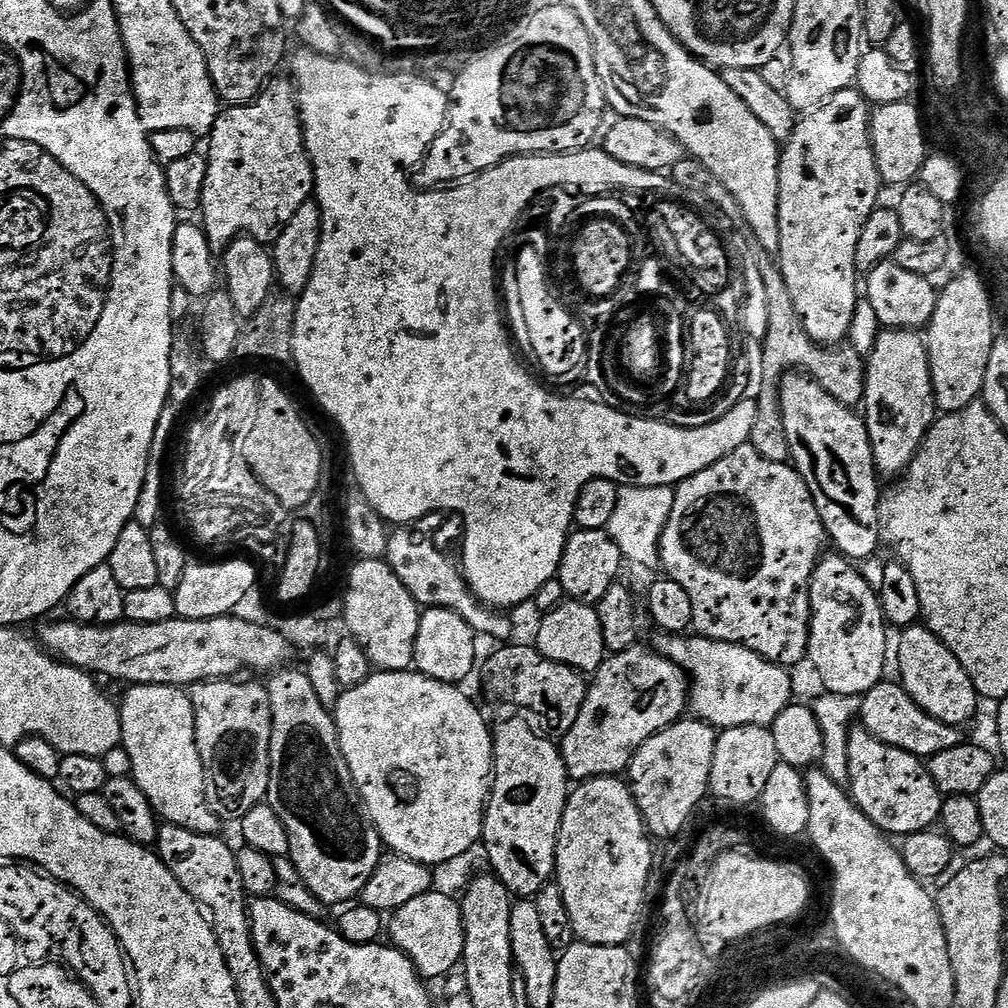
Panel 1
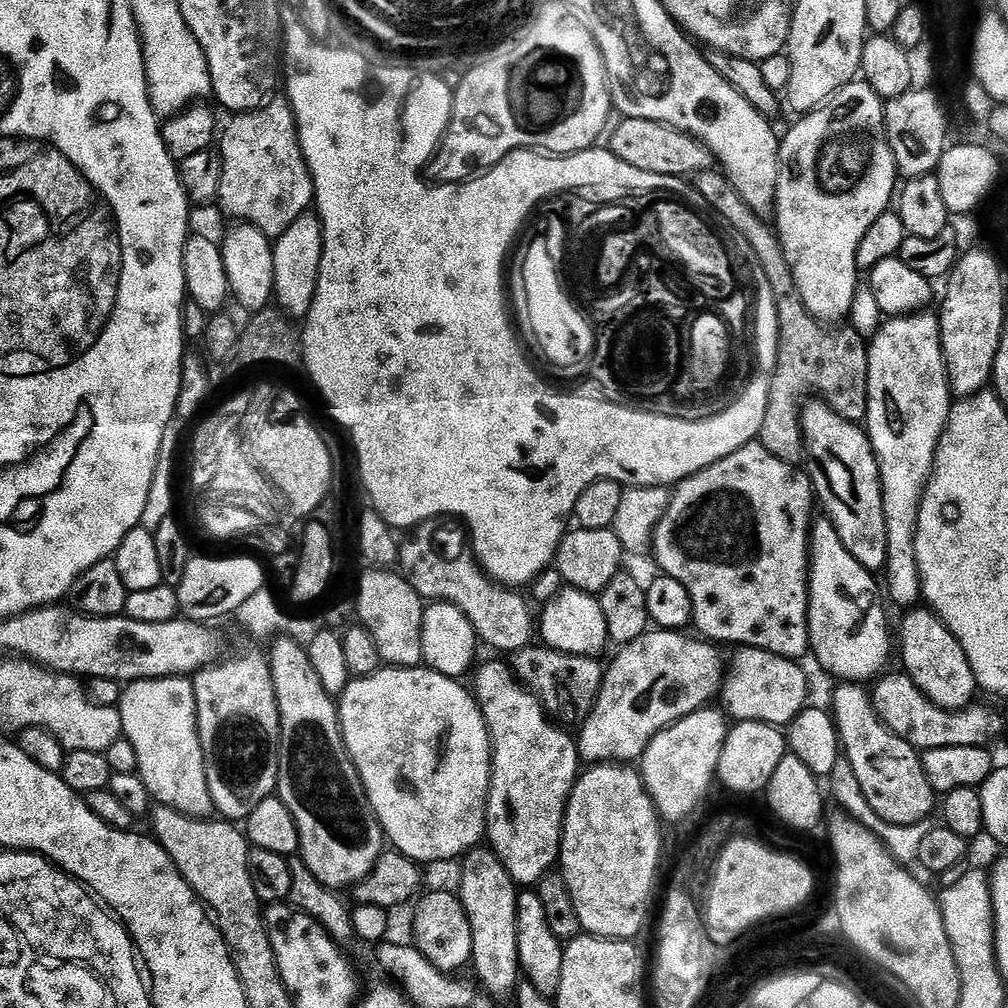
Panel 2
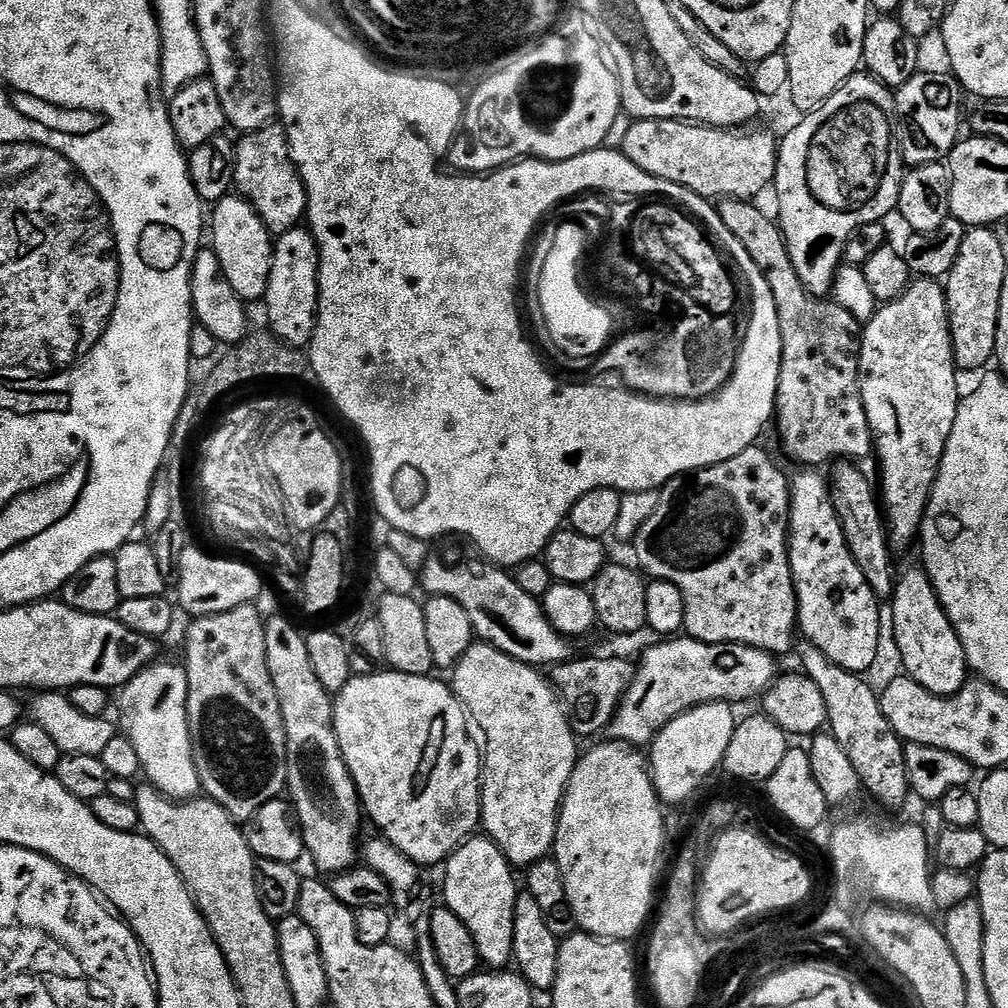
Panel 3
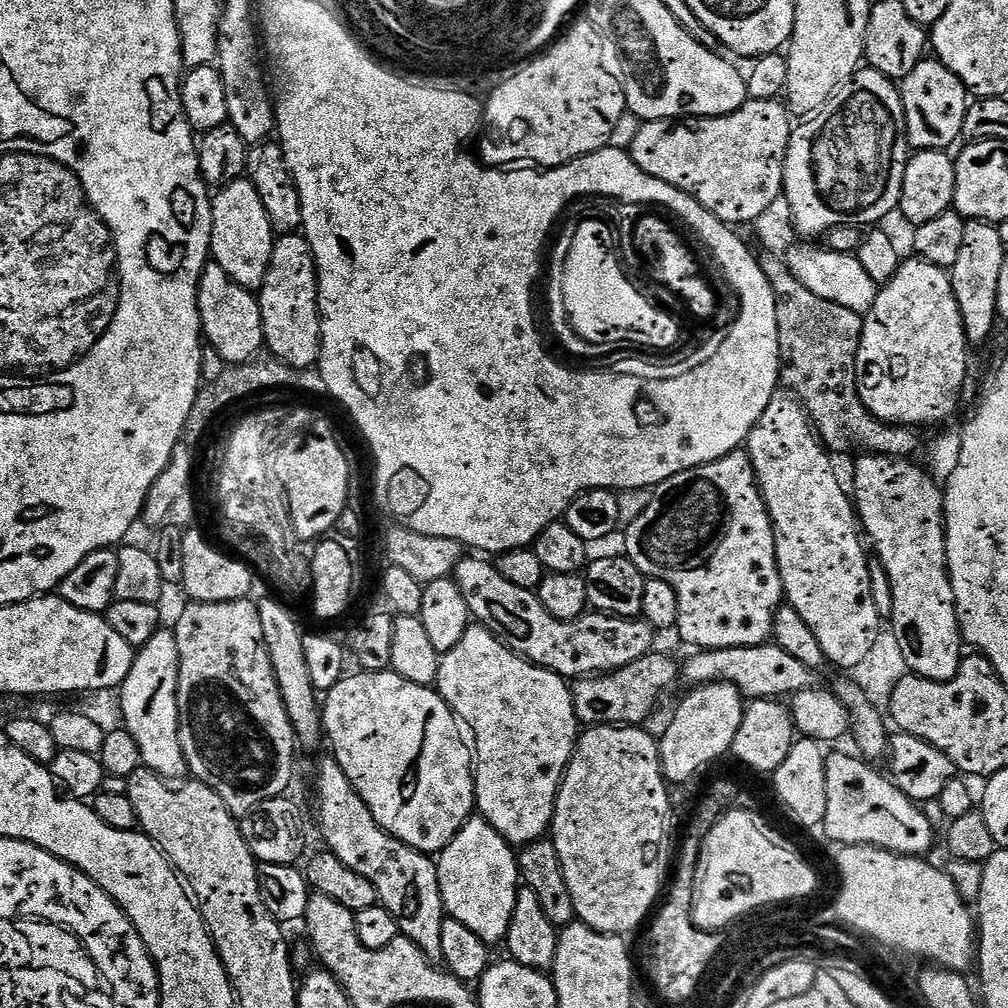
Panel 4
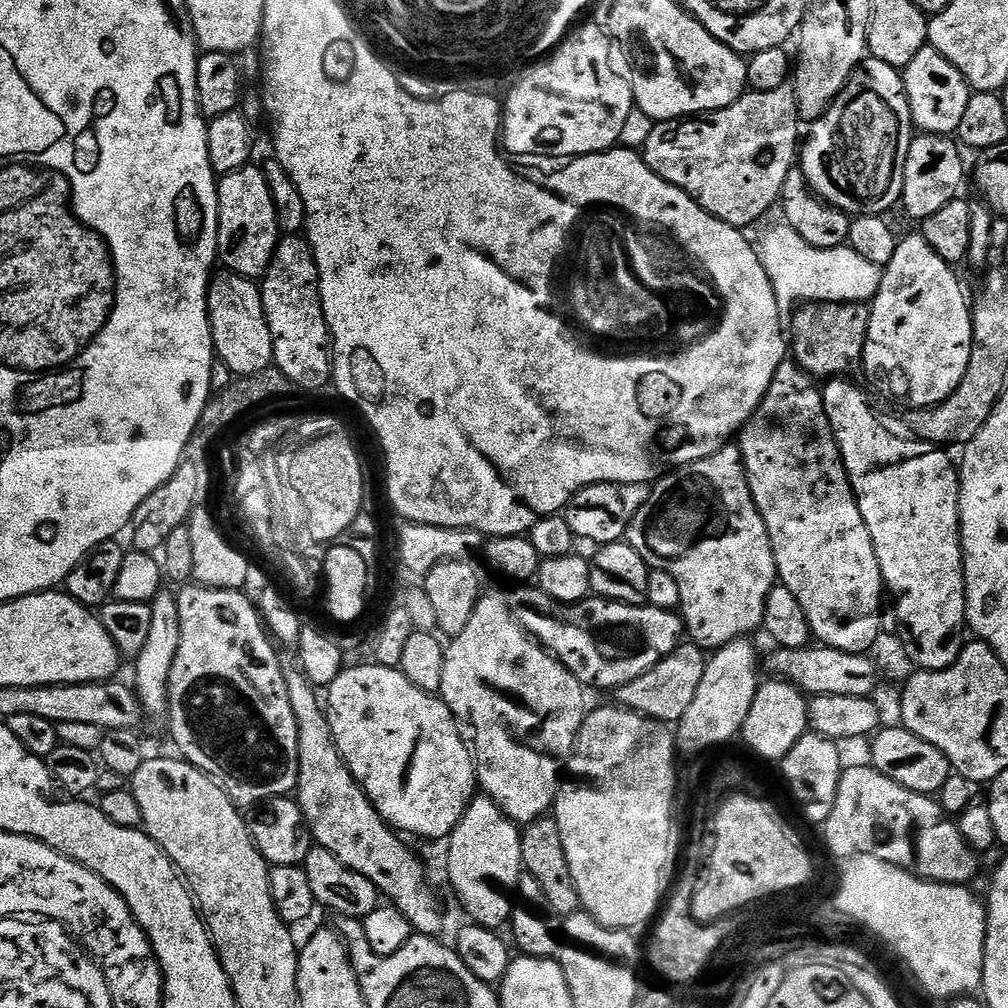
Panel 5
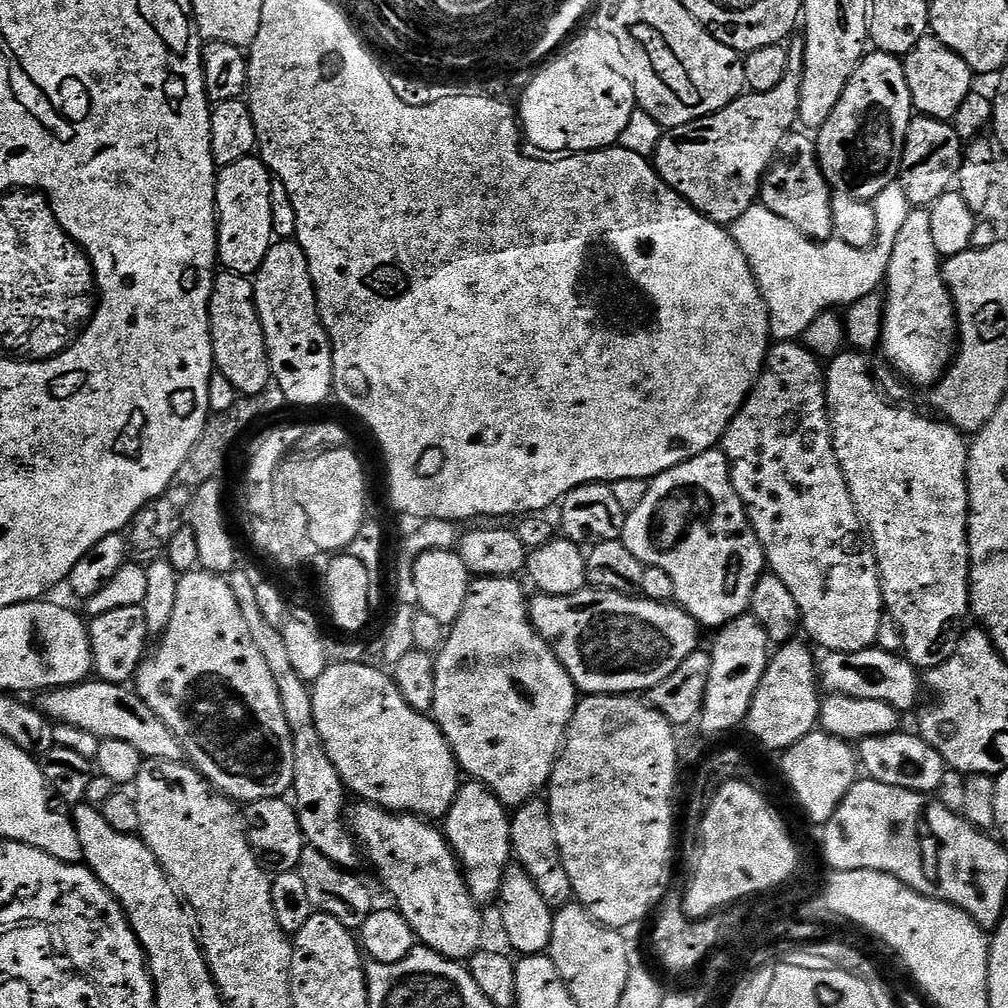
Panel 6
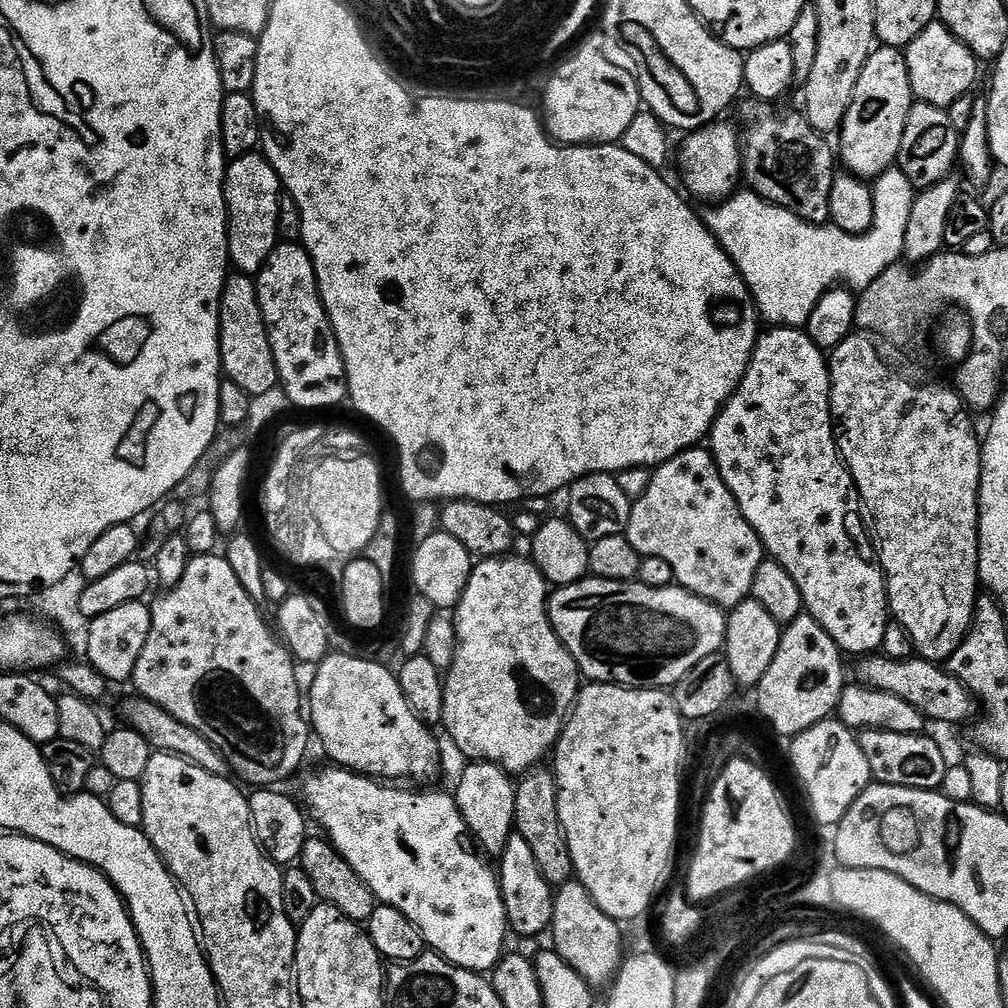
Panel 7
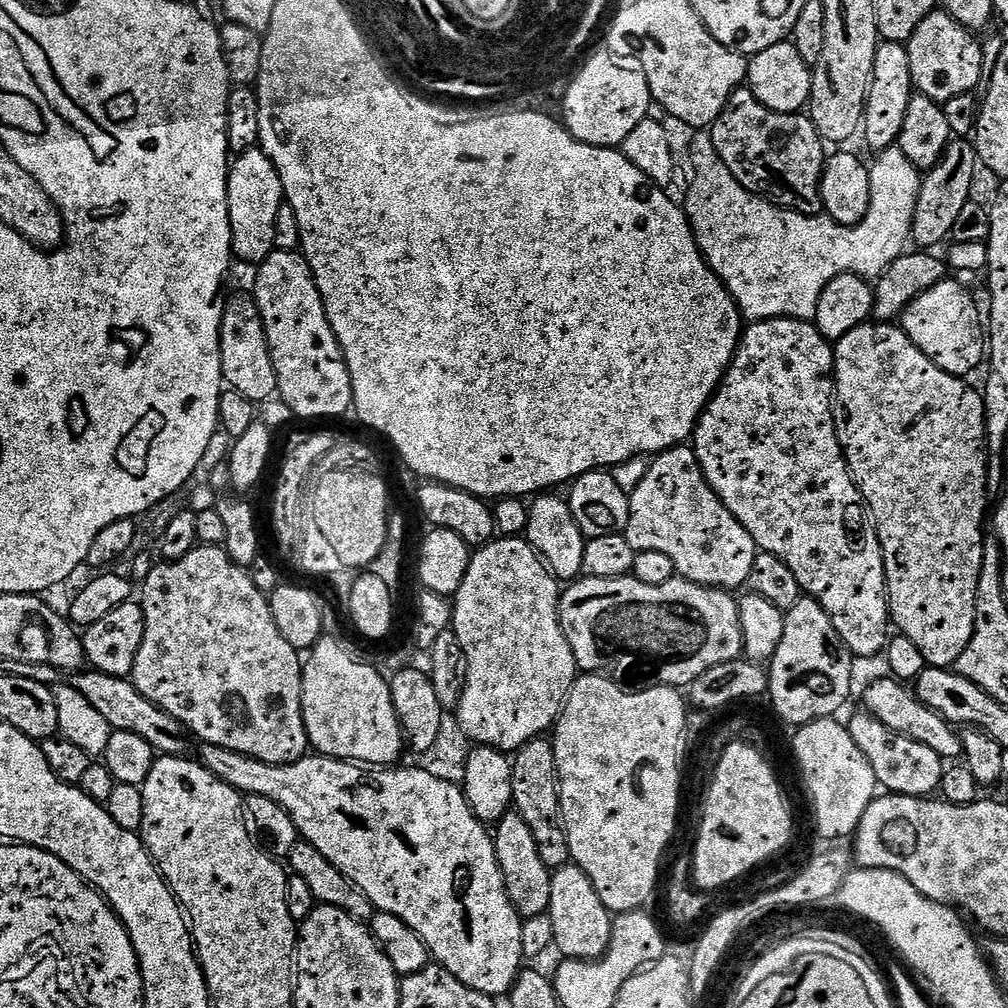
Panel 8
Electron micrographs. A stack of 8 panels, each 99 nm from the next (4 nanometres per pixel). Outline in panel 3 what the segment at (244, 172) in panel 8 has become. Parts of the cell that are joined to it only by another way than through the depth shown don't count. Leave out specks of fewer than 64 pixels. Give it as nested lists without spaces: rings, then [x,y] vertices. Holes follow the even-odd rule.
[[[236,194],[223,196],[215,201],[210,212],[210,236],[212,232],[211,251],[215,252],[222,266],[222,274],[226,274],[226,282],[245,302],[263,301],[266,286],[270,282],[270,266],[272,265],[273,233],[258,218],[258,214],[249,206],[247,200]]]

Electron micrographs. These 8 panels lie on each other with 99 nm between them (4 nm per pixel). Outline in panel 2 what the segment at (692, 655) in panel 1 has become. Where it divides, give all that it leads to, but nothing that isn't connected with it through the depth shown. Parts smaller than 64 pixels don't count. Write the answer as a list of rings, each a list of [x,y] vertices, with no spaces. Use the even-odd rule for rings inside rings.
[[[740,648],[737,653],[733,660],[731,657],[730,669],[722,689],[722,701],[724,700],[725,704],[723,704],[723,707],[733,721],[745,720],[746,722],[762,722],[763,724],[787,726],[791,724],[792,720],[798,718],[800,712],[809,707],[808,676],[799,668],[801,665],[797,661],[787,660],[757,648]]]

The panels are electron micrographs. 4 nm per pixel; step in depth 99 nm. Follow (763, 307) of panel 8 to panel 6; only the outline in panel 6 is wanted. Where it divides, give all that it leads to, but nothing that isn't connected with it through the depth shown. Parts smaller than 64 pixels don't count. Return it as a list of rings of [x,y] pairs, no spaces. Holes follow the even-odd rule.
[[[894,183],[882,192],[874,207],[880,217],[879,237],[875,245],[866,250],[846,246],[846,242],[835,238],[823,242],[812,240],[790,226],[786,218],[778,218],[778,214],[763,206],[753,206],[731,225],[732,237],[738,242],[742,254],[746,254],[768,307],[773,341],[799,341],[804,331],[823,312],[839,309],[839,304],[851,306],[873,295],[876,287],[885,283],[896,235],[906,222],[910,205],[903,188]]]

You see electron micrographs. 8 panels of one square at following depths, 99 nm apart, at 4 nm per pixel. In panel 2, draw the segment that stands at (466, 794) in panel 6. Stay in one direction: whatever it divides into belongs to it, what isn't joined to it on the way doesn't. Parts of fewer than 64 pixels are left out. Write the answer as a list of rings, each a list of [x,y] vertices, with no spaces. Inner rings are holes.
[[[477,846],[463,857],[460,865],[460,905],[466,910],[470,922],[470,934],[474,934],[474,950],[471,967],[485,984],[489,993],[508,992],[517,987],[521,979],[518,958],[518,922],[516,921],[516,897],[518,885],[506,874],[506,866],[487,847]]]

